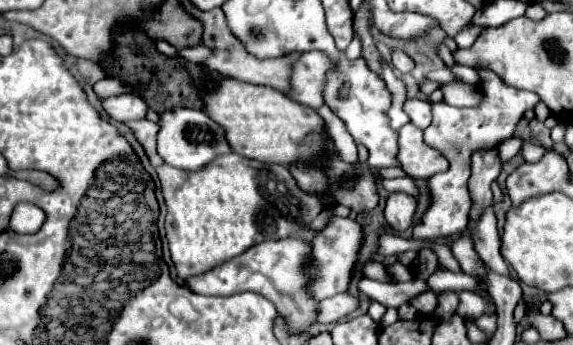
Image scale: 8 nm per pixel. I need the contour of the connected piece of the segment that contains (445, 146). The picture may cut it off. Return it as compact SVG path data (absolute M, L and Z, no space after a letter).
M481 68L479 72L479 88L481 88L481 104L475 108L451 108L443 104L433 104L433 122L423 132L423 140L431 146L443 152L450 166L447 172L433 174L427 178L431 204L421 216L421 224L413 226L413 238L417 240L431 240L437 236L455 236L461 234L467 226L467 214L471 206L471 198L467 192L467 180L471 175L471 156L479 150L491 150L503 140L511 138L515 134L515 128L519 120L523 118L523 112L533 108L539 98L533 92L517 90L509 84L505 84L497 74Z

